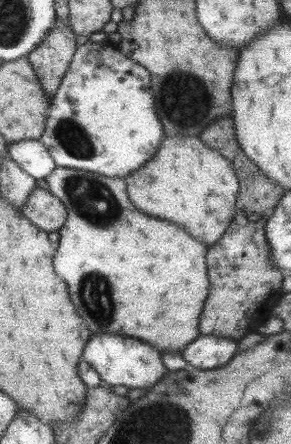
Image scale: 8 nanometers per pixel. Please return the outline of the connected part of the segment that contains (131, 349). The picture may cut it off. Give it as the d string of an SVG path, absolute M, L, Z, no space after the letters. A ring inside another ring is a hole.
M92 333L82 349L81 359L108 385L122 385L128 389L148 389L168 370L161 362L160 353L152 345L130 337L112 337L108 333Z

